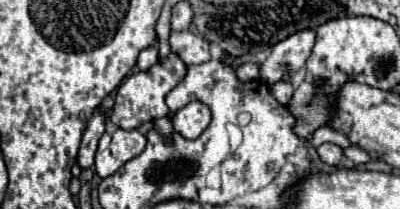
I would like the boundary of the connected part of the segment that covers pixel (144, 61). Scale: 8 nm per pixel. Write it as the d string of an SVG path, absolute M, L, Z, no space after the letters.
M156 47L146 49L146 51L142 51L140 57L138 57L138 69L148 71L156 61L158 61L158 49L156 49Z

